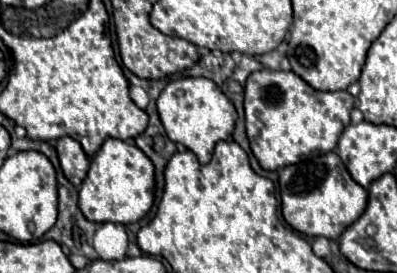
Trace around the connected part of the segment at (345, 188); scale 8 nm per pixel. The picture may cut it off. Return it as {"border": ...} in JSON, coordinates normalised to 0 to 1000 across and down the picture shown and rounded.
{"border":[[[844,553],[723,604],[703,626],[713,802],[773,868],[849,875],[919,766],[924,700],[899,678]]]}

